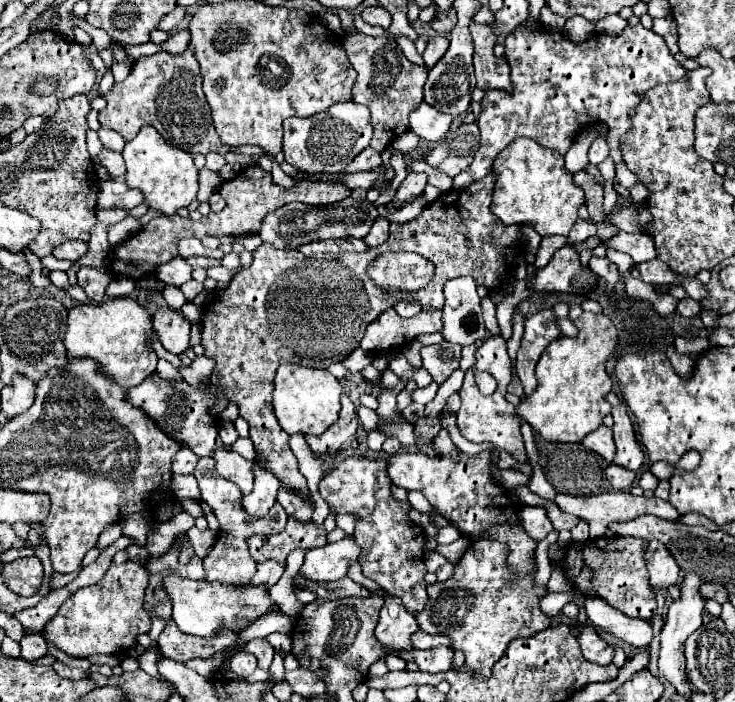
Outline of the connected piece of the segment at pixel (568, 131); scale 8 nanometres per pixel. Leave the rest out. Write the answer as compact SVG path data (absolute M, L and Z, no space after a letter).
M641 24L627 26L617 36L595 34L577 46L569 44L561 32L533 32L517 26L505 38L505 52L511 66L513 92L485 92L477 118L481 146L471 166L453 178L453 188L465 188L465 184L485 176L497 154L515 138L531 138L543 148L565 156L575 136L597 122L609 126L609 150L613 160L621 162L619 146L625 128L629 128L629 108L649 88L679 80L685 72L671 56L663 38L653 30L645 30Z

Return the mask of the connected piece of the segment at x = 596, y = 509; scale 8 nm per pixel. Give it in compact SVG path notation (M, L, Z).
M615 490L615 492L605 492L605 494L597 494L597 496L569 496L569 494L557 494L555 498L555 504L567 512L567 514L573 514L577 518L585 518L589 520L589 526L591 526L591 536L603 536L605 530L607 530L607 524L611 522L623 522L623 520L633 520L635 516L641 516L641 514L653 514L653 516L659 516L659 518L665 518L665 520L673 520L677 522L681 518L681 514L665 500L653 496L653 498L645 498L645 496L633 496L625 490Z

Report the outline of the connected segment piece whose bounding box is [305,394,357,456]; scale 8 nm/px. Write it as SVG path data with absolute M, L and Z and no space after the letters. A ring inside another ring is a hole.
M347 394L341 396L341 412L339 412L339 420L327 428L321 436L305 436L311 452L315 456L323 456L323 454L337 454L337 448L343 448L357 430L357 414L353 410L353 402L349 400Z

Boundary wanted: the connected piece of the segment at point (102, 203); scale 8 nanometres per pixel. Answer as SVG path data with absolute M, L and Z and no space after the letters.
M123 178L117 180L107 180L101 184L99 190L99 198L97 198L97 208L135 208L139 204L143 204L143 194L141 190L131 190Z

